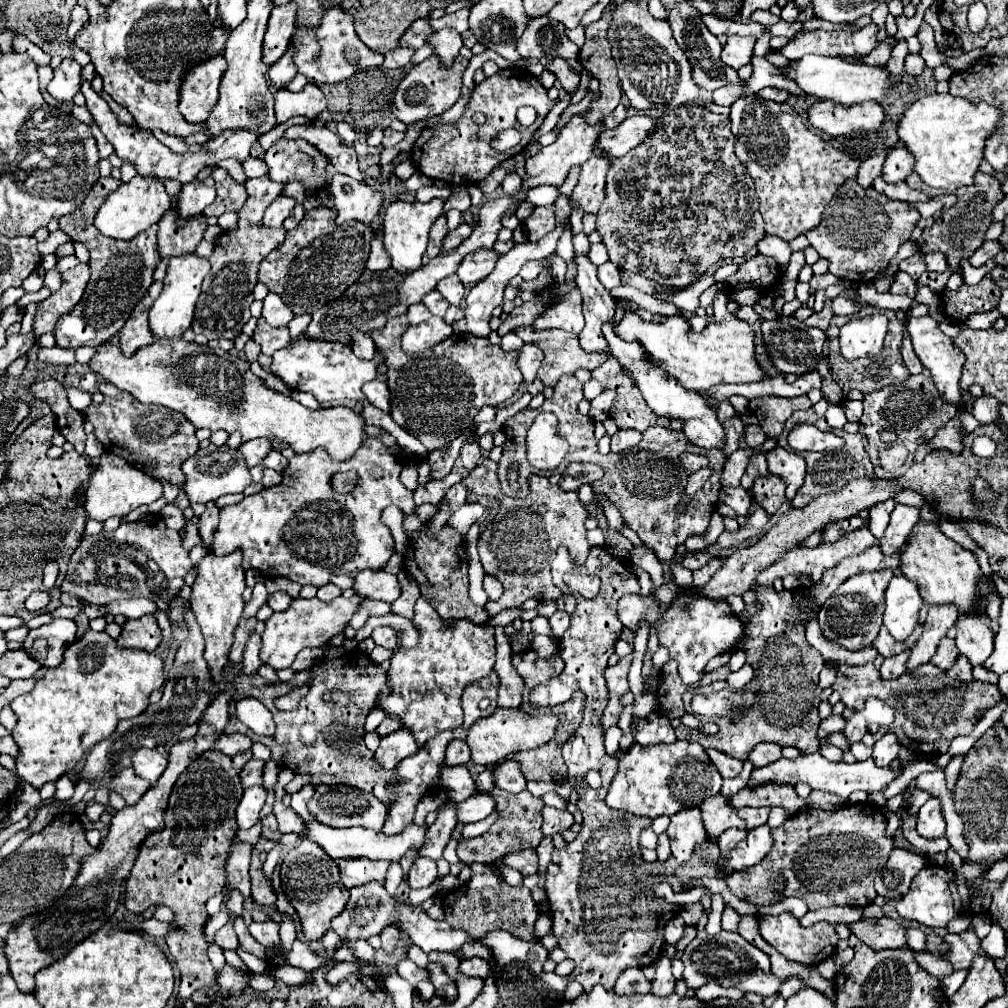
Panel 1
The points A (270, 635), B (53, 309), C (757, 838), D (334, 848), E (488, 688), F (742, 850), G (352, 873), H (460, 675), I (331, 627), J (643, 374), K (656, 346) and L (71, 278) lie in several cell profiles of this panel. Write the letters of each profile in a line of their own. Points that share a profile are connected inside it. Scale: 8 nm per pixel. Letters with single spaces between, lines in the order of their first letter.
A I
B L
C F
D
E
G
H
J
K

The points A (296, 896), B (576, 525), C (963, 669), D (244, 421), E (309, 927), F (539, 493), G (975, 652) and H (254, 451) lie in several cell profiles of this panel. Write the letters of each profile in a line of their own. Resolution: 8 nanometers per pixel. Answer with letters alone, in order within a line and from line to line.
A E
B F
C
D
G
H

